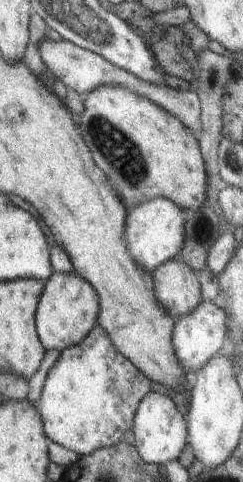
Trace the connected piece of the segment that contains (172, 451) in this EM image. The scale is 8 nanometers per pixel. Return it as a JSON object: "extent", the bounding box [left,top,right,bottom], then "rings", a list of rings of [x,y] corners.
{"extent":[133,391,189,466],"rings":[[[151,391],[143,397],[137,407],[133,421],[133,434],[135,435],[134,446],[139,456],[146,463],[157,466],[177,460],[183,448],[187,446],[189,436],[187,424],[171,396]]]}

